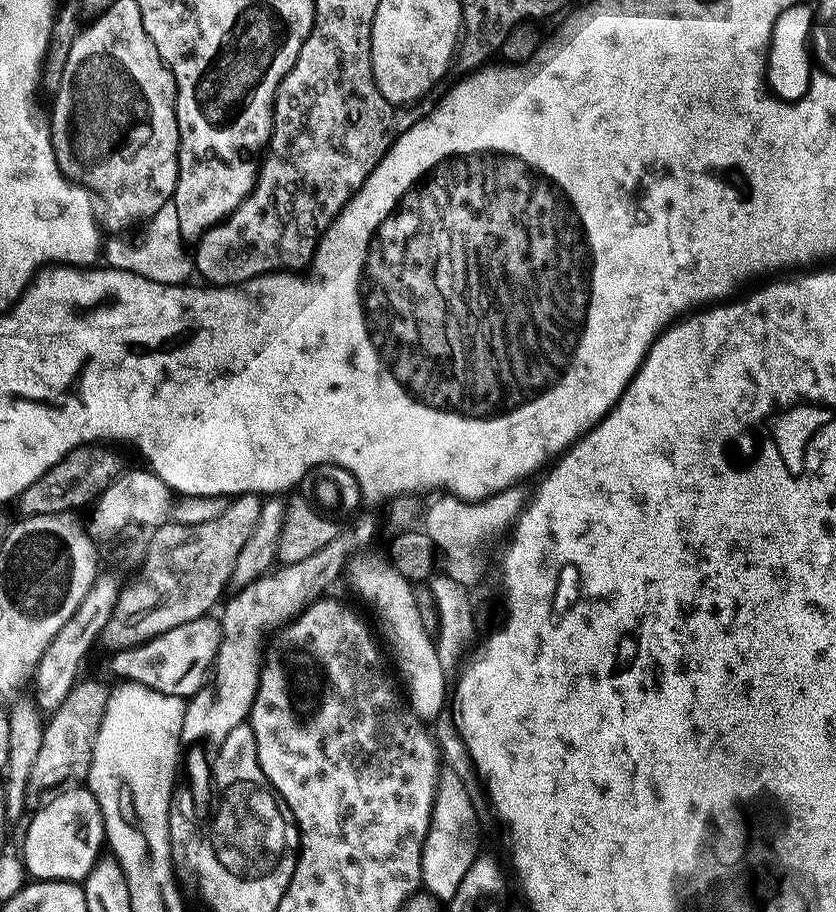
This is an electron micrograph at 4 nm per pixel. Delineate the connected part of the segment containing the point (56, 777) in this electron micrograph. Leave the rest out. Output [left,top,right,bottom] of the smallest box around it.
[30,679,109,803]

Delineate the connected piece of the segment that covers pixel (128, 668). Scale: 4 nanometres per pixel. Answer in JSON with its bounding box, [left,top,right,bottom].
[110,614,220,696]

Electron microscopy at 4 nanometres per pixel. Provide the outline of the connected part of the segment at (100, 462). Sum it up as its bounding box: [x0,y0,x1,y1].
[16,444,122,518]

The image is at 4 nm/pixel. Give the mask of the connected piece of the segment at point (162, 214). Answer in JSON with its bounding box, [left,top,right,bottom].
[102,201,195,285]

